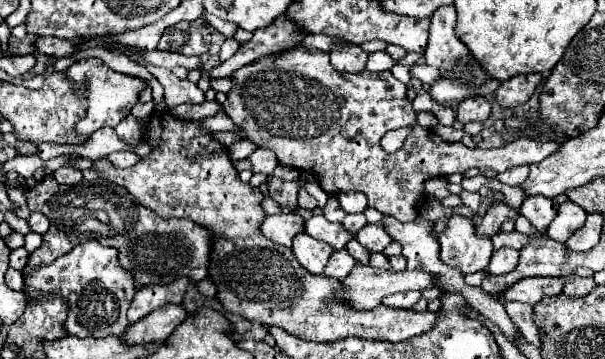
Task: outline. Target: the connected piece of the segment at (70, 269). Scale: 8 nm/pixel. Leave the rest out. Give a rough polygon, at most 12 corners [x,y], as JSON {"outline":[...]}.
{"outline":[[90,240],[26,266],[28,298],[68,300],[72,336],[124,334],[136,294],[118,252]]}

